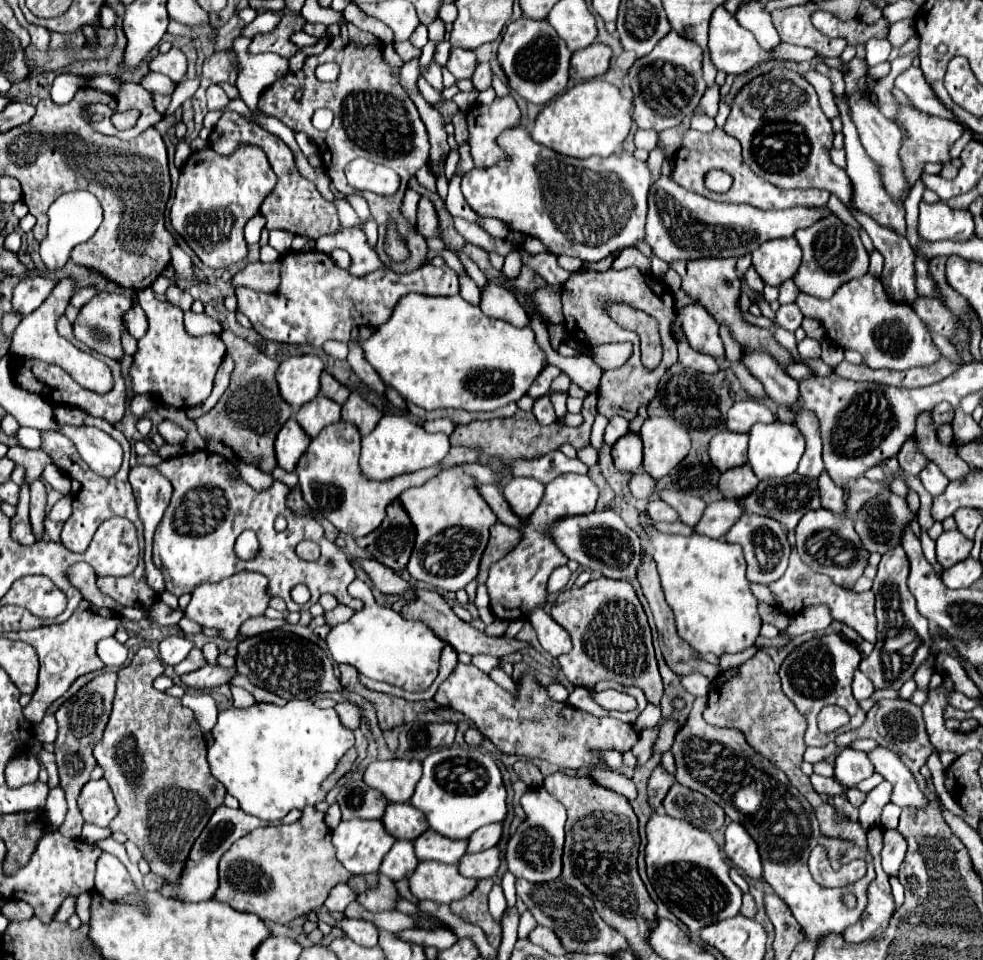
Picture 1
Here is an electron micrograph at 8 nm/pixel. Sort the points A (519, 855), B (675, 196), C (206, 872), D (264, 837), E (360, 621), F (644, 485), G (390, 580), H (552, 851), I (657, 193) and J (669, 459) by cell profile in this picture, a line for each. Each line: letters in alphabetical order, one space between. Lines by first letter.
A H
B I
C
D
E
F
G
J

